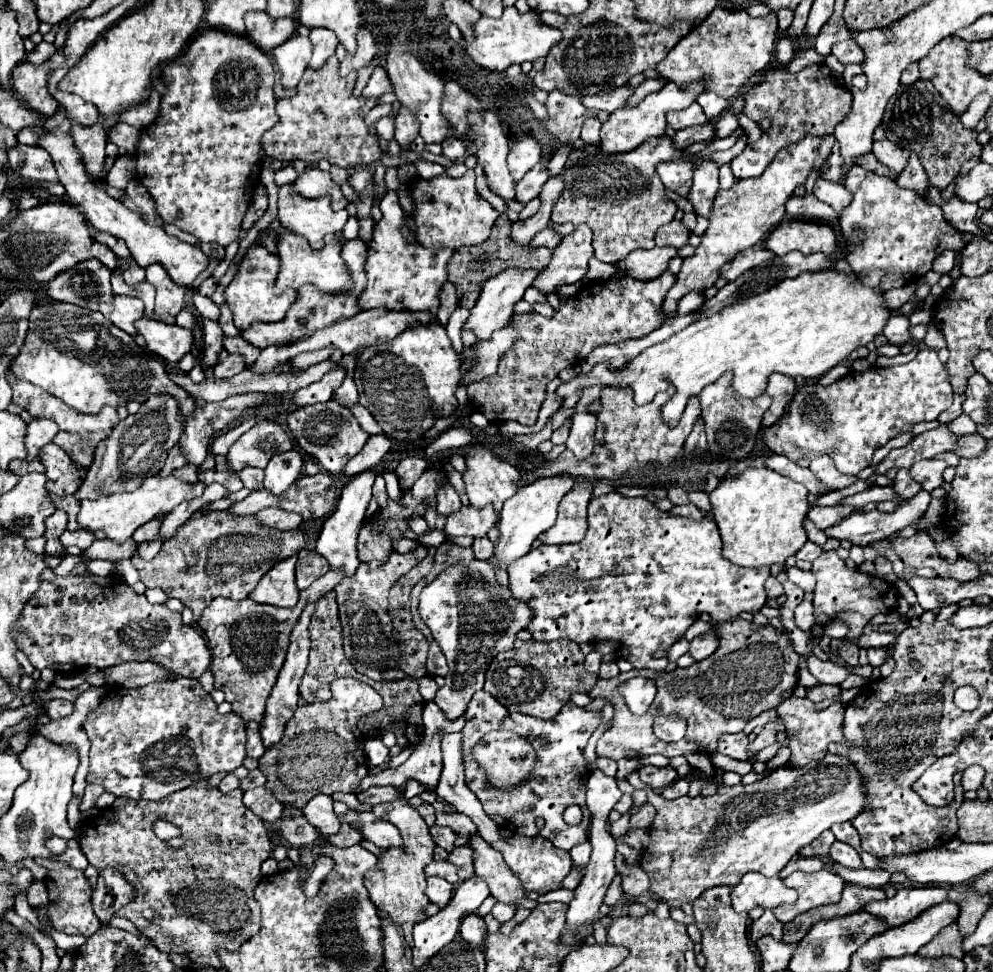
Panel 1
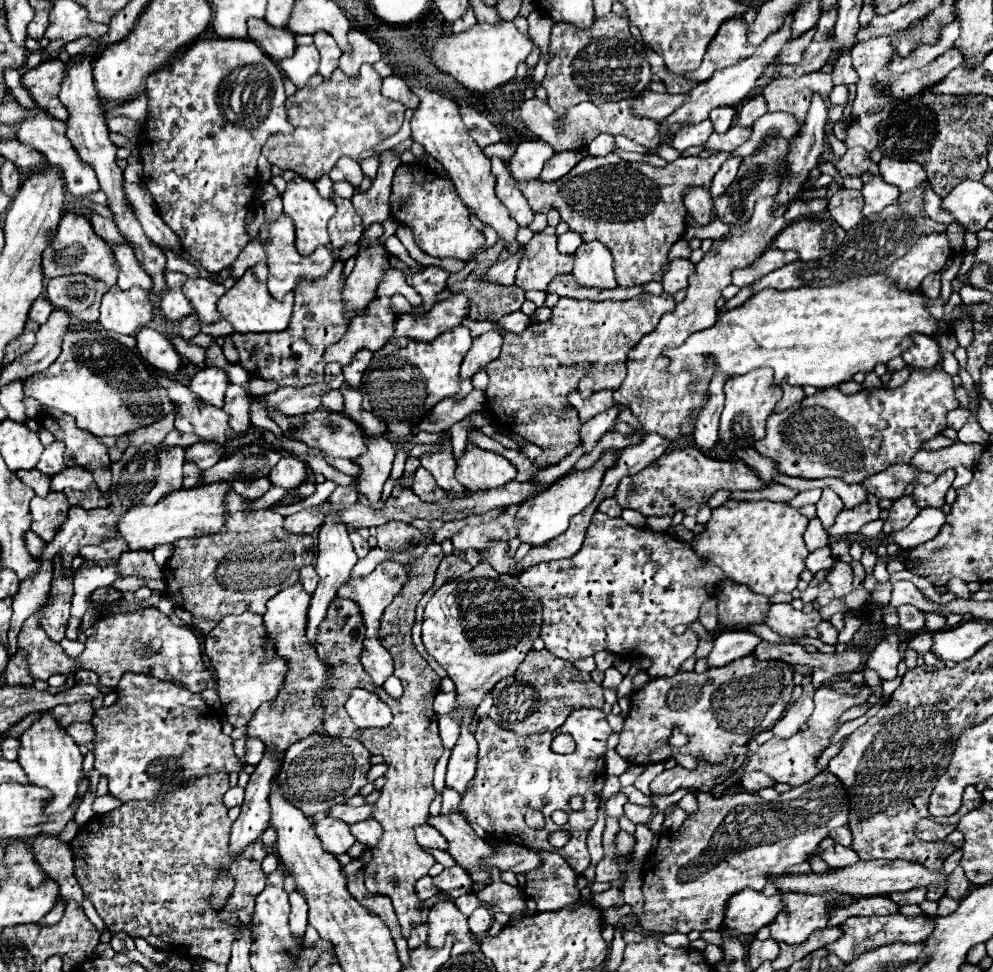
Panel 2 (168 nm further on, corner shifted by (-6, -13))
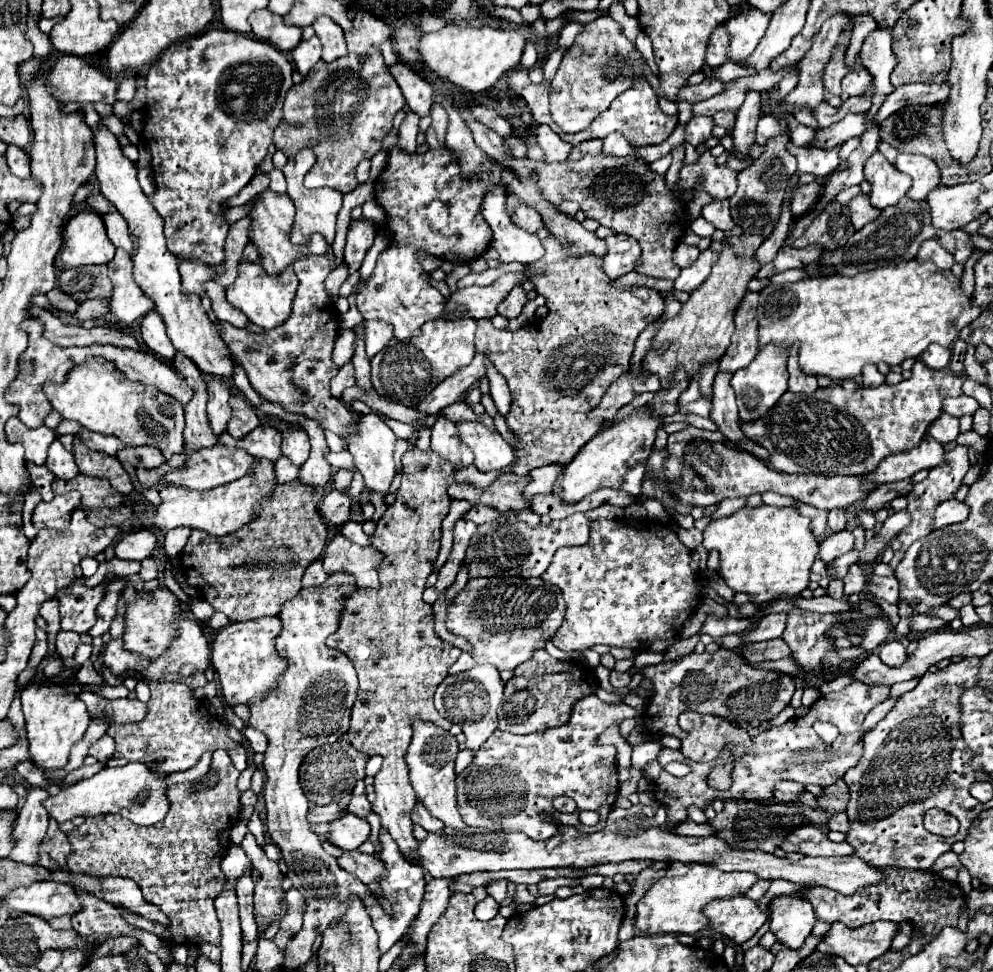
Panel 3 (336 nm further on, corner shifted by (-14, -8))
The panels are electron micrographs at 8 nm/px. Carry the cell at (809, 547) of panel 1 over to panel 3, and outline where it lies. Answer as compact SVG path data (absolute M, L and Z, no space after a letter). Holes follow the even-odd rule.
M842 530L840 534L830 534L828 538L824 538L820 542L818 556L820 556L820 560L824 564L830 564L834 558L842 556L844 552L850 552L852 550L852 544L854 544L854 536L848 530Z

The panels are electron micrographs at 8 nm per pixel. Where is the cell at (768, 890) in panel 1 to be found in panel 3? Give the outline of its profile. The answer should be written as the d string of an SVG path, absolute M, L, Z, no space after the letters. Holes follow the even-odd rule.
M738 894L730 898L716 898L706 908L704 914L710 918L710 928L720 936L736 944L750 940L758 928L768 920L770 910L758 906L756 900Z

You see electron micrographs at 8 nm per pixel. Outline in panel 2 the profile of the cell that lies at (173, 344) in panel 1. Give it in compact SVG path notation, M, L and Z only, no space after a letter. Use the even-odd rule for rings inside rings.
M142 327L136 333L136 347L142 359L162 373L176 373L180 367L180 355L168 339L150 327Z

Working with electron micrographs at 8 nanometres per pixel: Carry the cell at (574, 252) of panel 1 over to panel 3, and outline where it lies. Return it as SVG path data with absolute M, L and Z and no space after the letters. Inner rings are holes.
M618 234L618 236L608 236L606 246L608 246L608 254L604 254L602 258L602 268L608 274L608 278L616 280L628 274L640 256L638 242L632 236Z

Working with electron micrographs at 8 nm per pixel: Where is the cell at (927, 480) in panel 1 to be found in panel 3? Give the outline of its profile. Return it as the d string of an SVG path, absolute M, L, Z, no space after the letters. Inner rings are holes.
M956 446L952 452L946 452L944 462L942 462L940 466L936 466L936 468L930 470L930 474L928 474L926 480L914 484L912 492L908 494L908 512L912 514L912 522L910 522L908 528L904 528L904 530L898 534L898 540L902 542L902 550L896 552L894 558L888 562L888 566L890 566L892 570L898 566L898 562L902 560L902 556L904 556L904 552L906 552L906 548L908 548L912 542L916 542L916 540L920 540L920 538L924 538L924 536L930 534L934 508L936 508L940 502L950 500L950 498L956 496L956 492L958 492L958 488L962 486L962 478L966 476L968 468L970 468L970 462L968 462L968 448L966 448L966 446Z

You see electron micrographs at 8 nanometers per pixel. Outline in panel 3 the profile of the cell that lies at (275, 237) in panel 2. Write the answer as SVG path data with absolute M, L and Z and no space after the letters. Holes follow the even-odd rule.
M272 190L258 194L256 206L254 206L250 216L254 220L252 228L250 228L250 240L258 246L262 266L270 276L282 274L288 266L292 266L296 262L296 258L328 254L328 242L324 242L324 238L320 234L312 236L312 242L308 246L296 246L296 244L290 242L290 228L292 228L292 222L294 222L294 204L288 198L288 194L276 194Z

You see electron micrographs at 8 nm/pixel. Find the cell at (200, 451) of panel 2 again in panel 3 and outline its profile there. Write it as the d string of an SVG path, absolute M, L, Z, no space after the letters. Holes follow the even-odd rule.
M262 424L256 430L252 430L248 436L236 440L228 432L224 432L218 438L218 444L228 446L228 448L242 448L248 454L256 458L266 458L266 460L278 460L280 458L280 430L276 430L270 424Z

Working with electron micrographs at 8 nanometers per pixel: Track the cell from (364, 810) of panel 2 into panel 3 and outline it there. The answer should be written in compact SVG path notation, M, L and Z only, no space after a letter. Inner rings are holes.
M332 802L332 804L326 804L326 806L314 806L314 808L308 812L308 820L310 820L312 824L332 822L332 820L336 820L336 818L340 818L340 816L346 816L346 814L348 814L348 808L342 808L342 810L340 810L340 806L338 806L336 802Z

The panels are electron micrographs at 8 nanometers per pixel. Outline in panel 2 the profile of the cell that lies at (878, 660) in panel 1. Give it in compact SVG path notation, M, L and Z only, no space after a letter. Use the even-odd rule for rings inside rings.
M888 633L870 653L866 665L874 669L882 679L894 679L898 675L898 663L902 661L902 651L898 637L894 633Z

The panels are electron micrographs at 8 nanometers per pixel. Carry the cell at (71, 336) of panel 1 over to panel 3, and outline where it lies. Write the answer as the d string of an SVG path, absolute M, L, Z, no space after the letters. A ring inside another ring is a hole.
M86 358L68 372L68 378L62 384L46 382L44 394L62 418L76 420L92 432L112 434L128 446L156 446L164 452L166 460L184 448L182 404L154 386L126 380L106 358Z

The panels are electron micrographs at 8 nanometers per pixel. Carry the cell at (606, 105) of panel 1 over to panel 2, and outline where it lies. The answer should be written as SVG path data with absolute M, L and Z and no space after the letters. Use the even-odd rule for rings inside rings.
M644 91L638 99L634 99L636 103L636 113L662 121L668 115L672 115L678 107L682 107L686 103L688 95L680 93L680 95L670 95L670 93L652 93L652 91Z

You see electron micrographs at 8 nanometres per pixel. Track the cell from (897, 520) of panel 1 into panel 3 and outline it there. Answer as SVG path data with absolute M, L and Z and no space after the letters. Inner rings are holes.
M946 500L942 504L938 504L936 512L934 512L934 524L932 528L944 528L948 524L956 524L956 522L962 522L966 520L970 514L970 508L964 504L964 502L958 502L958 500Z

